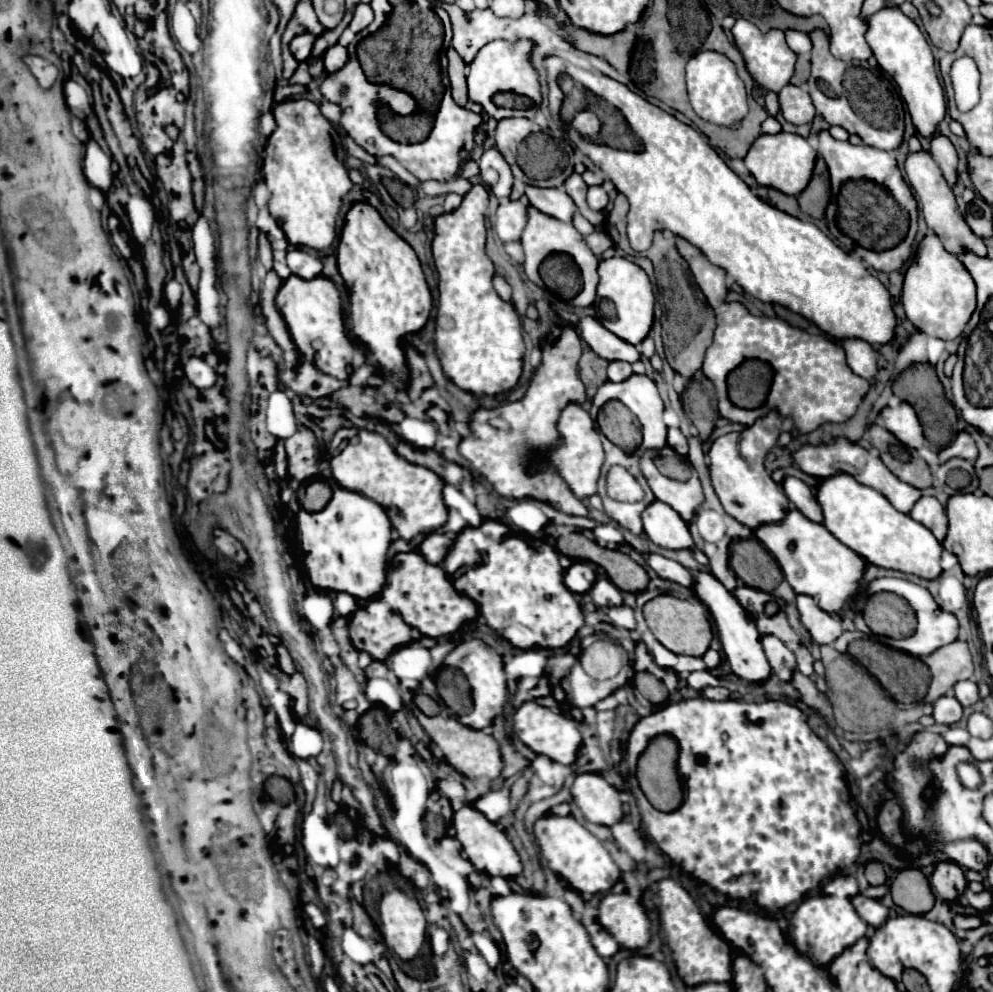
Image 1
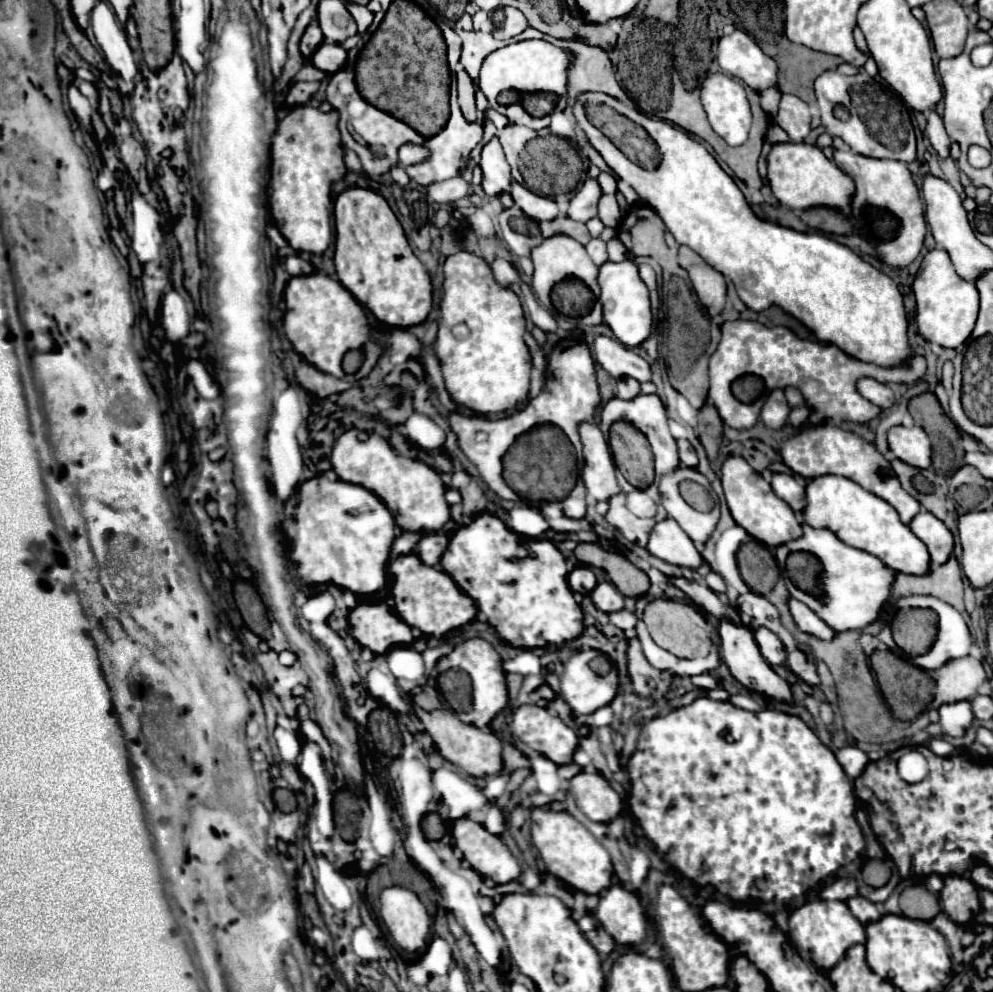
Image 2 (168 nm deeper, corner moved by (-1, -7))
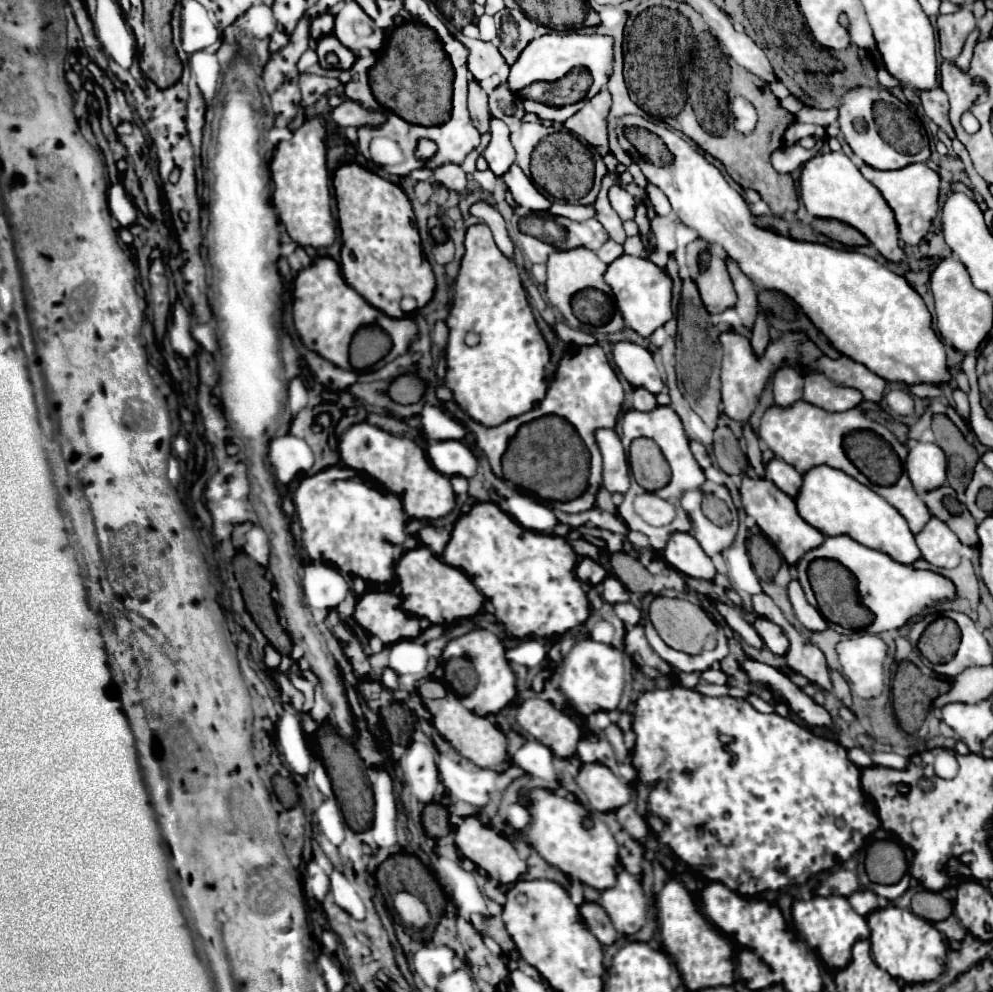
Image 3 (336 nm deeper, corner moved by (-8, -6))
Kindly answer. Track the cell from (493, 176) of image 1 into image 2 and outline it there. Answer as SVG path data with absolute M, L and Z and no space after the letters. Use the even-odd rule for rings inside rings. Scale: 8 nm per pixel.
M492 139L482 149L482 189L486 195L502 195L508 191L512 177L510 177L510 165L506 163L502 145L498 139Z

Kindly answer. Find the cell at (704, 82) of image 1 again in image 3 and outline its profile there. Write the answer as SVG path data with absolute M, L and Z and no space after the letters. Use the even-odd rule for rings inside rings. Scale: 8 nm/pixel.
M741 96L733 98L731 100L731 112L733 112L733 122L731 124L739 132L747 134L747 132L751 132L755 128L755 124L757 124L757 112L755 112L755 108L745 98L741 98Z

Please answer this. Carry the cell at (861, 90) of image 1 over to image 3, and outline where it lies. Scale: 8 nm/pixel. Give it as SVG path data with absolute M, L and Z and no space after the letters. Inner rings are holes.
M849 90L839 106L839 124L855 156L875 170L899 170L915 162L927 162L931 154L921 120L907 104L899 102L889 90Z

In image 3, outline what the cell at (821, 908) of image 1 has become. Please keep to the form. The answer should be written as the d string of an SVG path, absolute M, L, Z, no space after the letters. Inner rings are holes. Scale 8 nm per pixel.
M818 896L809 900L796 901L792 907L792 919L798 936L807 938L809 946L829 968L845 968L851 960L851 948L857 940L869 938L869 926L863 916L859 916L845 896Z

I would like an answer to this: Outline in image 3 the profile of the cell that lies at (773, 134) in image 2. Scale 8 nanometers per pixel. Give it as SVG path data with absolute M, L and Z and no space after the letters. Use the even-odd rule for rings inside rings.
M801 122L791 124L791 126L787 128L787 132L785 132L785 146L793 146L799 138L805 138L805 136L811 136L811 134L823 136L823 132L825 132L825 128L821 128L821 126L801 124Z

